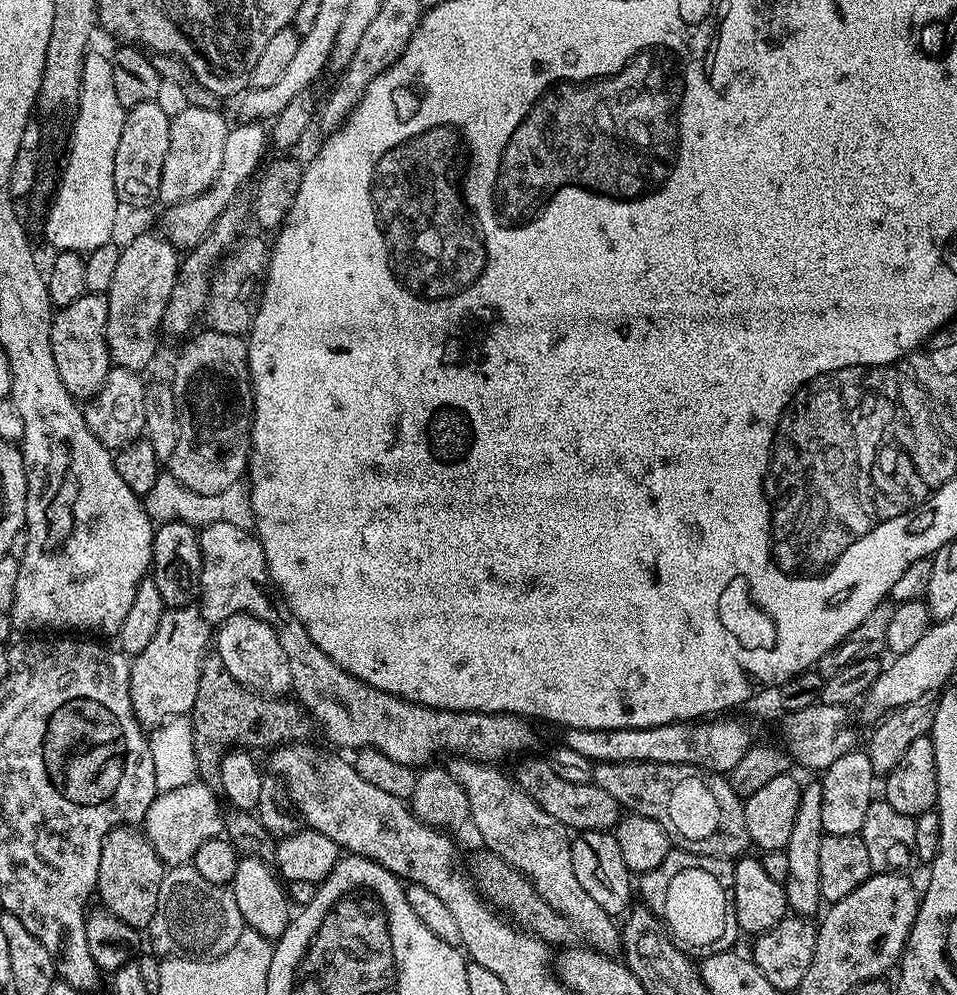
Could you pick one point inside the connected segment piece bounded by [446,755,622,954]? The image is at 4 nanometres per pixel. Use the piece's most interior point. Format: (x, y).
(514, 828)

